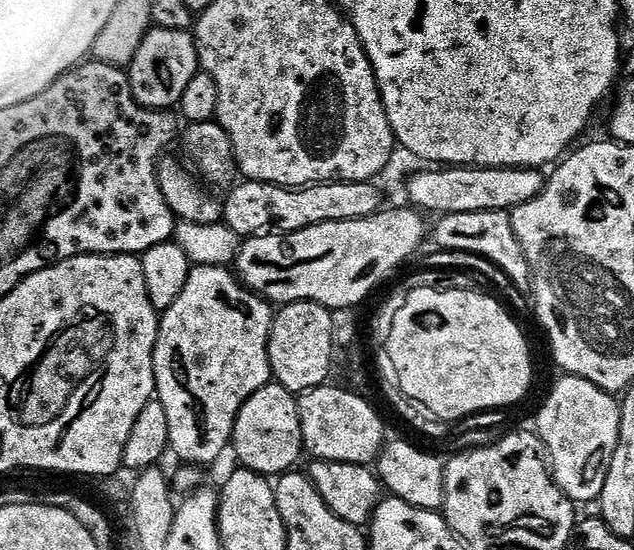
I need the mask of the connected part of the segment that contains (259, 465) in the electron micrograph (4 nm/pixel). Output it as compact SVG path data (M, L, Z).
M276 383L263 386L258 393L242 407L237 416L237 425L233 428L232 448L237 448L237 457L244 468L262 475L280 475L288 473L300 459L305 449L305 440L301 430L301 416L297 406L298 398L289 390Z

